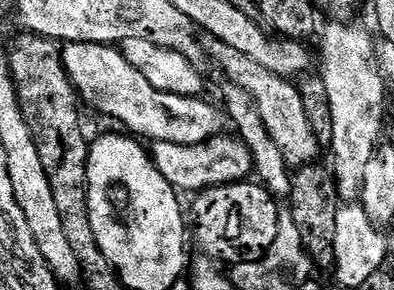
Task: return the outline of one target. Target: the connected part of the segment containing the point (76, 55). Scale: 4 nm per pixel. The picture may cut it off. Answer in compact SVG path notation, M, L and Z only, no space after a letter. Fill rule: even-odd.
M65 42L62 57L64 70L79 97L85 103L93 102L102 113L117 118L125 126L121 126L125 131L141 139L152 138L153 143L169 142L175 146L202 146L209 141L207 138L215 139L226 125L225 115L204 102L203 97L174 96L154 88L154 84L150 84L150 80L146 80L146 76L142 76L142 72L138 72L138 68L134 68L134 64L130 64L130 60L126 60L115 45Z

